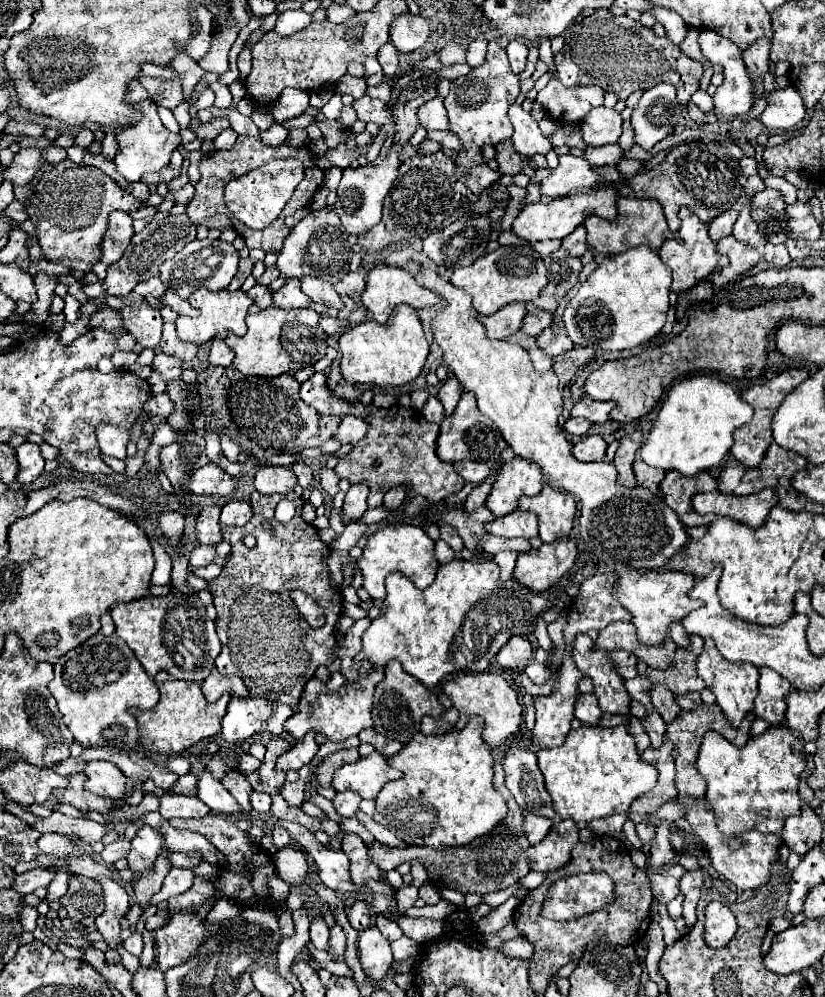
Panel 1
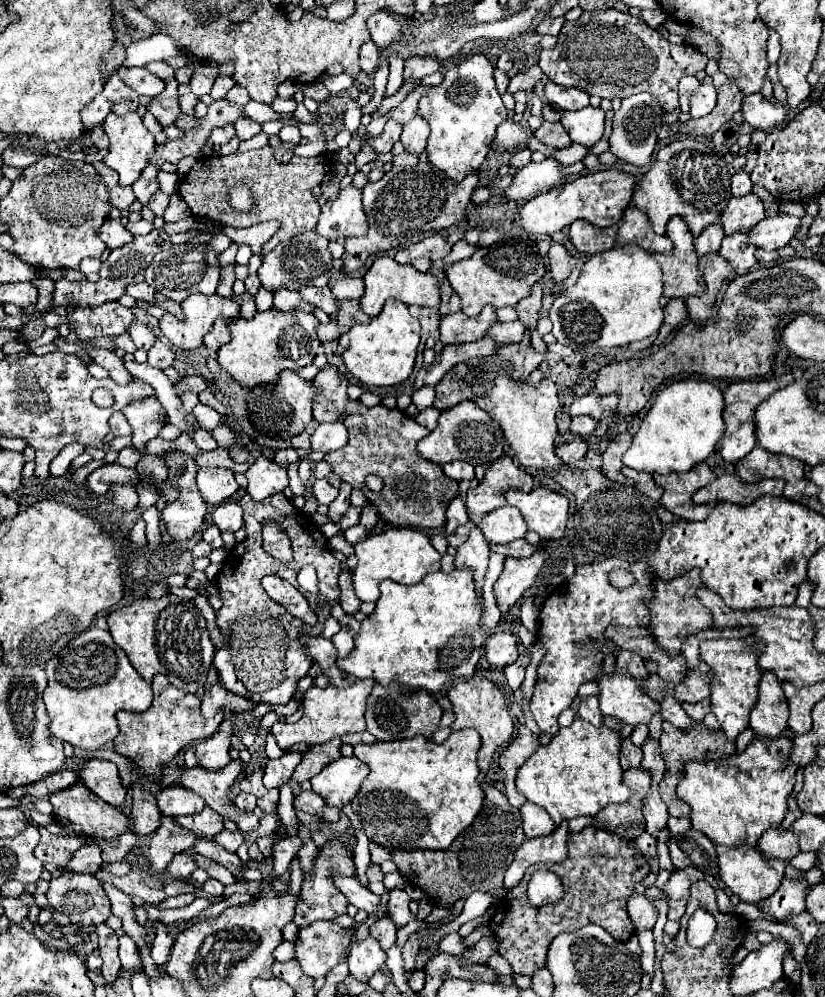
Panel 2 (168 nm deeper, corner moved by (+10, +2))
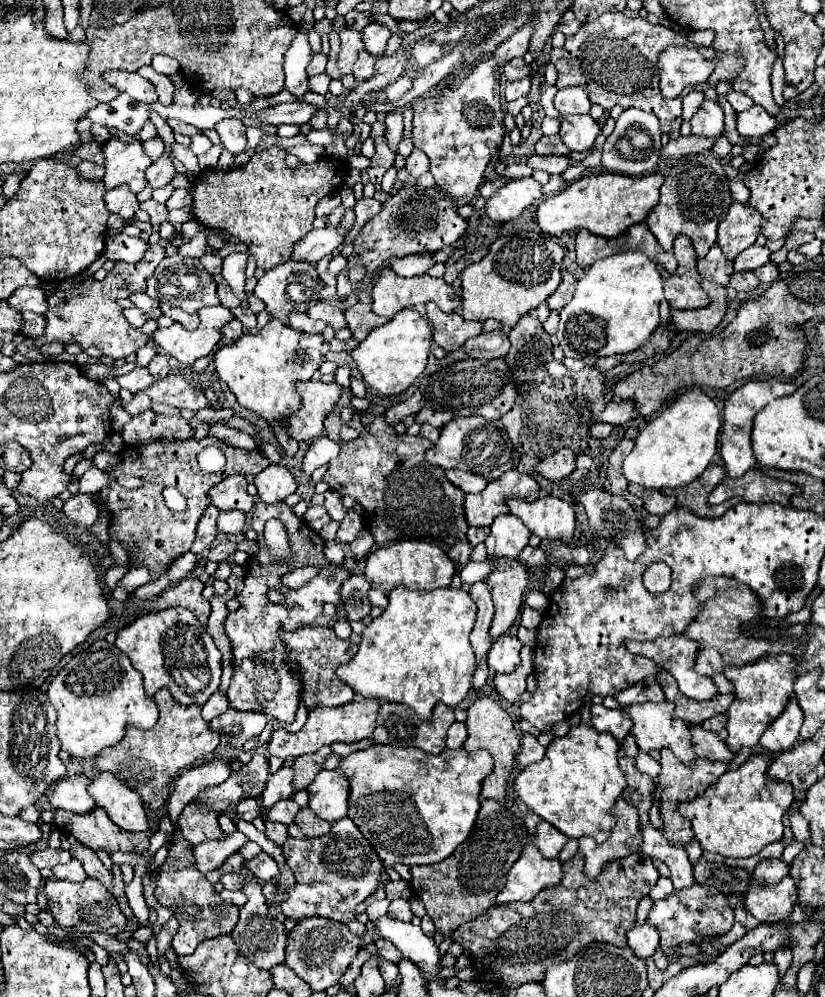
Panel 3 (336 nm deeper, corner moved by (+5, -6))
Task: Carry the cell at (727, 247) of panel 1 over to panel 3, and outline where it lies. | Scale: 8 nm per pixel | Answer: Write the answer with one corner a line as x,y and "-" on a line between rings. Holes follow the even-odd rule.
703,278
703,290
711,298
711,304
699,310
687,312
671,312
673,326
677,330
693,330
693,332
713,332
725,316
727,310
727,286
721,286
713,280

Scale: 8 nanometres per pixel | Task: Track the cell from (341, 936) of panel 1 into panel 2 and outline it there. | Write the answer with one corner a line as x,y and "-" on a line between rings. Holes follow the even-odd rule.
316,920
308,928
300,928
296,934
296,960
302,972
310,978
324,978
330,968
342,962
348,954
348,946
352,944
352,930
342,928
334,920

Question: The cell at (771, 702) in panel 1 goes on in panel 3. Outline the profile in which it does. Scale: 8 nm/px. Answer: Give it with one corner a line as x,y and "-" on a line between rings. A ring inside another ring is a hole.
791,696
785,710
767,726
759,744
771,752
785,752
795,744
801,724
803,724
803,712
797,700

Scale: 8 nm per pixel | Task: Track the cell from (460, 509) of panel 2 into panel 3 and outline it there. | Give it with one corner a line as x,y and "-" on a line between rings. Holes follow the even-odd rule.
457,542
457,544
453,544
451,550
449,550
451,560
461,562
463,566
469,562
469,554
471,554
471,544
469,544
469,542

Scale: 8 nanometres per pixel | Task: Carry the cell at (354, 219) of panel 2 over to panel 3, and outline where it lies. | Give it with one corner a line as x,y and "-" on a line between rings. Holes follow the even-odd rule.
315,228
311,230
303,240
297,242
297,248
293,250
293,260
307,260
311,264
317,264
323,256
331,254
337,246
345,242
347,234
339,232
337,228

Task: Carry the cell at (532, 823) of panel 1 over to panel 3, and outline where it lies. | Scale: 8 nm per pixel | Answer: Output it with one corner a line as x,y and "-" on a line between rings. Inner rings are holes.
541,820
537,824
537,830
533,834
533,844
541,850
543,856
557,858
565,842
567,842
567,836
561,836
561,832
557,832
557,828
553,828
549,822

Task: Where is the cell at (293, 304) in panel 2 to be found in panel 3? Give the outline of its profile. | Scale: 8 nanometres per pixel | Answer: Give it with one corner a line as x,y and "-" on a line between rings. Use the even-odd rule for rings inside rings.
291,312
289,314
289,326
297,328
299,332
307,332
307,334
317,334
317,332
323,332
323,328
327,326
325,322
315,322
311,320
305,312

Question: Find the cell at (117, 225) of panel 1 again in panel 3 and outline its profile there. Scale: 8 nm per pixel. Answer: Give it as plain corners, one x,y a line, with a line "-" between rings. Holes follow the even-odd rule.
125,232
117,234
117,236
109,236
105,242
105,252
103,256
117,262
137,262
143,258
143,252
147,250
147,242
143,242
141,238
131,238

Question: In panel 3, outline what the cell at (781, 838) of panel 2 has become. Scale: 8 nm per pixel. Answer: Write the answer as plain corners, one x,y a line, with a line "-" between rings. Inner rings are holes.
765,858
757,864
753,876
759,884
777,884
783,876
789,874
789,864
781,858

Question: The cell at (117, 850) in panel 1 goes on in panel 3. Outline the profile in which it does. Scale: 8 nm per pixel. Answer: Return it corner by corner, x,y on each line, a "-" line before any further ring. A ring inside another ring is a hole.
71,860
67,864
61,864
61,866
55,866
53,868
53,874
59,878
59,880
69,880
69,882
81,882
87,878
85,870
83,870
83,864
79,860

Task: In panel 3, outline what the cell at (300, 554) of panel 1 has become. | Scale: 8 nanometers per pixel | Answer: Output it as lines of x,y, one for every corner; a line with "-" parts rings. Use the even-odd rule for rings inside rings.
259,500
255,504
251,522
257,532
259,550
247,562
245,588
237,594
237,600
241,606
239,606
239,610
229,612
225,618
225,634
229,636
231,646
233,646
233,676
231,676
227,696
235,710
263,712
267,716
277,718
279,722
293,724
295,712
297,712
297,706
301,700
301,680
299,680
293,664
289,664
287,648
285,648
285,642
281,640
281,634
293,632
293,628
297,630
299,626
329,626
331,628
337,622
337,618
323,616
321,606
325,602
333,602
337,606
339,618
345,618
345,608
343,608
339,590
341,590
341,584
351,576
351,572
331,564
325,558
325,552
323,552
325,544
323,544
321,536
315,530
311,530
307,524
303,524
303,520
295,516
293,508
287,502
269,506
-
271,518
279,518
287,528
289,544
293,550
293,560
289,564
273,562
273,558
269,556
269,550
265,546
263,524
-
305,566
319,568
319,574
297,590
293,590
281,582
283,574
287,574
295,568
305,568
-
271,588
277,588
285,594
285,598
287,598
285,606
277,606
267,600
267,590
271,590

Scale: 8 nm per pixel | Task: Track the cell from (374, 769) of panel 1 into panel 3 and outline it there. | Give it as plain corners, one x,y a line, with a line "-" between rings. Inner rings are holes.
321,770
309,784
309,808
327,822
337,822
349,812
349,778
337,770

